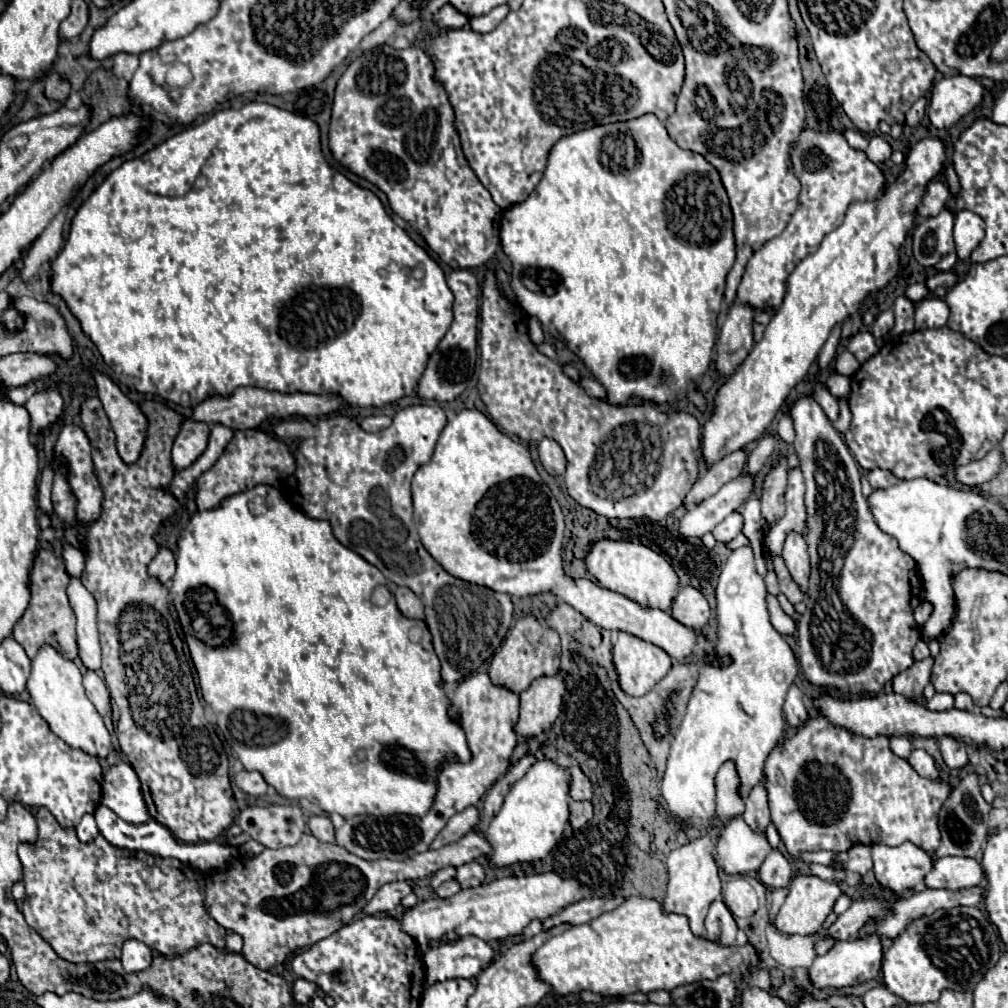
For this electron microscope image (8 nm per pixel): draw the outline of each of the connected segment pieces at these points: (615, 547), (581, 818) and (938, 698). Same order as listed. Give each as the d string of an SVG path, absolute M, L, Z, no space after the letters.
M599 540L587 550L585 564L603 588L623 594L645 608L659 608L663 612L671 612L671 604L679 592L679 576L675 574L671 564L651 548L633 542Z
M569 802L571 810L571 826L573 828L583 828L591 818L593 818L593 804L591 802Z
M935 694L931 700L927 700L927 708L933 712L945 712L955 708L953 694Z

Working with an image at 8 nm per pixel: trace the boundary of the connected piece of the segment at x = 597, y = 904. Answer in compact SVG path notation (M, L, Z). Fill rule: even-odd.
M585 898L579 900L577 904L571 904L569 908L565 908L563 912L559 912L557 916L551 916L543 922L543 928L551 928L557 926L561 922L569 922L569 924L585 924L597 916L601 916L603 912L609 912L613 908L617 908L619 904L623 904L625 898Z

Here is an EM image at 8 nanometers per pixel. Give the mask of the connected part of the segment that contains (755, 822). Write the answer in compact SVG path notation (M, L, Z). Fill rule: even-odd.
M761 778L749 792L749 796L745 798L745 822L753 828L753 830L761 830L765 832L767 824L771 822L771 814L767 808L767 792L765 792L765 778Z

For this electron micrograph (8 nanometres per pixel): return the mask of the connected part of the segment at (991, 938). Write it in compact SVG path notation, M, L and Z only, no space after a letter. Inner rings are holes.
M957 906L951 910L937 910L931 916L913 920L903 934L899 934L883 956L883 980L887 988L909 1004L933 1002L941 990L973 990L985 970L997 964L1001 942L997 928L979 908Z

